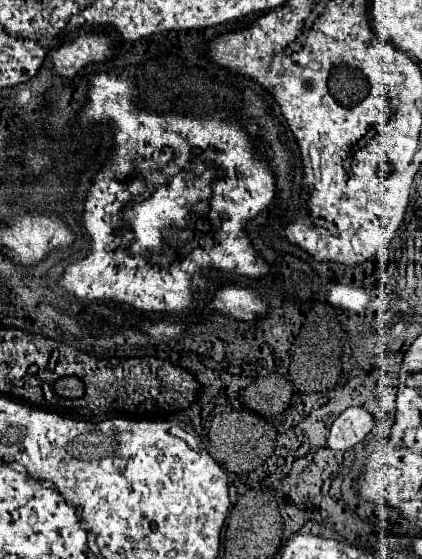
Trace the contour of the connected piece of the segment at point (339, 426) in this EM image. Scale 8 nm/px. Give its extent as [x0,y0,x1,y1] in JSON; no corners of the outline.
[327,408,375,450]

